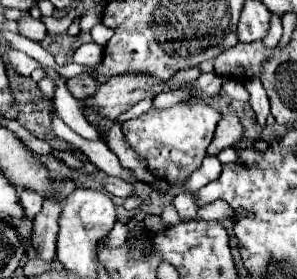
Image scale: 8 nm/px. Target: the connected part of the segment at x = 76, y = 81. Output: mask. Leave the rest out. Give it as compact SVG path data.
M79 75L79 77L67 79L65 85L67 85L69 93L71 93L75 99L79 99L79 101L83 101L85 97L89 97L91 91L97 89L97 81L95 81L93 77L89 77L89 75Z

